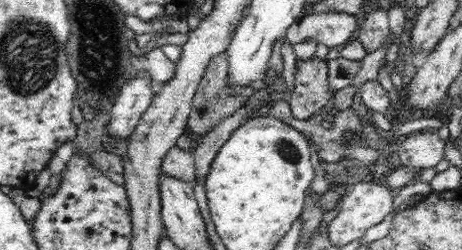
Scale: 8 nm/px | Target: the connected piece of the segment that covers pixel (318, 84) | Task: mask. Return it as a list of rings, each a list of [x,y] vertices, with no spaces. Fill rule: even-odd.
[[[315,53],[311,54],[311,58],[295,58],[295,89],[288,98],[292,117],[299,120],[311,120],[313,114],[317,114],[329,104],[333,91],[327,80],[328,59],[328,57],[319,58],[319,54]]]

